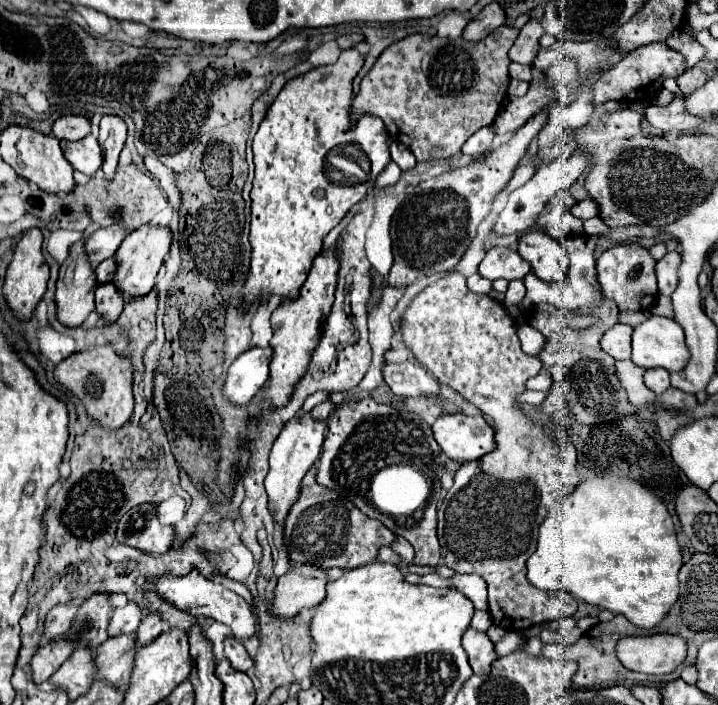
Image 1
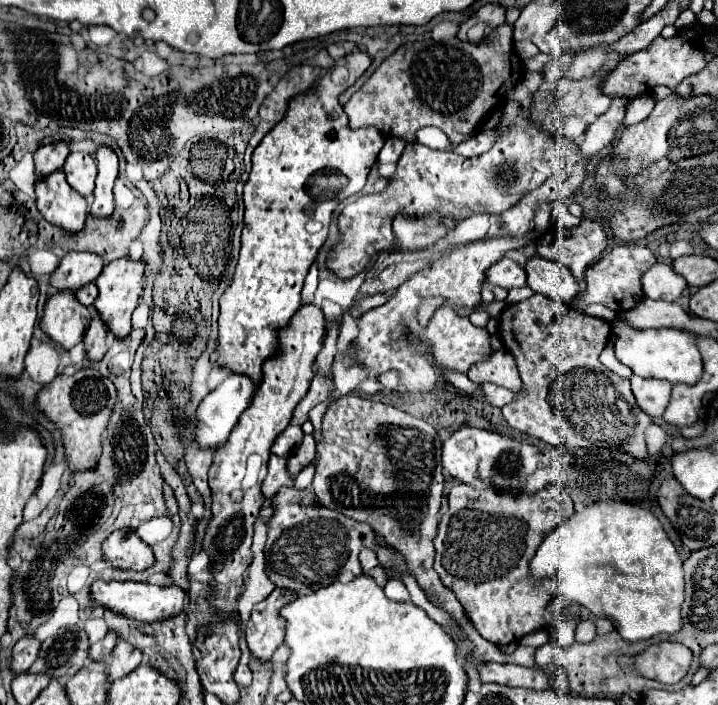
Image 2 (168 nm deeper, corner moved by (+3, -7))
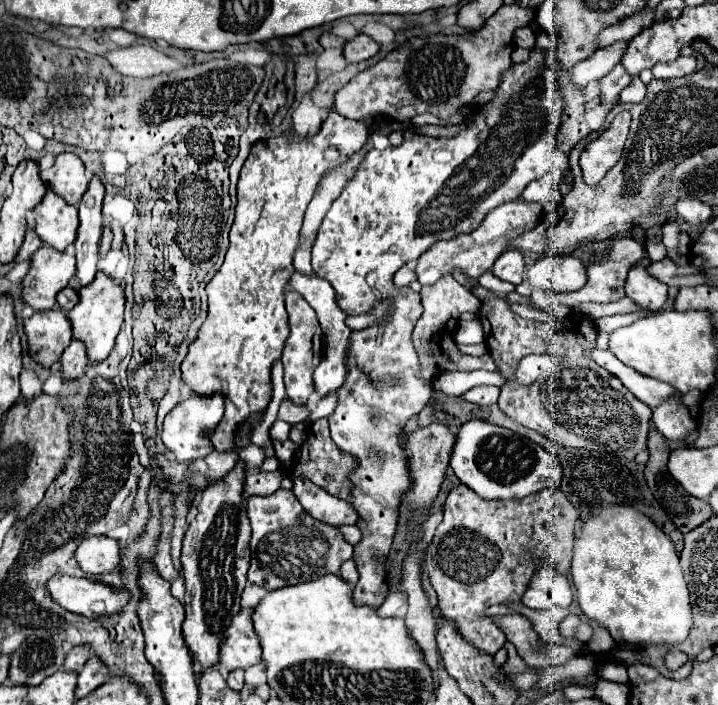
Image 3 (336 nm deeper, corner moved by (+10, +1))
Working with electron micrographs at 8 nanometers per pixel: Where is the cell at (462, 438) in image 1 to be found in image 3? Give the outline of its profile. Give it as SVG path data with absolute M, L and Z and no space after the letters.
M470 420L460 428L450 466L462 484L486 500L524 498L546 488L558 488L562 480L560 462L540 444L484 420Z

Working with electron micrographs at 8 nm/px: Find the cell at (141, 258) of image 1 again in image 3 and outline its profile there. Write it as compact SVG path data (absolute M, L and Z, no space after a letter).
M98 272L94 284L80 288L78 296L80 302L72 308L72 312L68 312L68 318L72 322L72 338L84 342L88 364L104 362L112 352L114 340L124 322L124 290L118 284L114 284L106 274Z

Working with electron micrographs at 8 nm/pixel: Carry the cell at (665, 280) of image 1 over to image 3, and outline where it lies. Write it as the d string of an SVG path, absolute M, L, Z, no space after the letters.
M634 266L626 278L626 296L630 296L638 306L656 312L668 298L668 286L652 280L644 266Z

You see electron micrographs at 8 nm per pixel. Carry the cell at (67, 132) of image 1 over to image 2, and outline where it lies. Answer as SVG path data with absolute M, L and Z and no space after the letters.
M57 140L57 142L41 146L35 152L35 174L43 176L61 168L67 154L69 154L69 144L65 140Z

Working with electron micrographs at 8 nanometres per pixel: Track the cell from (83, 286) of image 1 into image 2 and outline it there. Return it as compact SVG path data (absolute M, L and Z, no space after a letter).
M59 290L45 304L41 328L65 350L71 350L79 340L83 340L89 320L91 312L87 306L77 302L75 292Z

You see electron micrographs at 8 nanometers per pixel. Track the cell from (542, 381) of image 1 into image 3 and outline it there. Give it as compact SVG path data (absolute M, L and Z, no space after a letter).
M476 386L476 388L462 394L464 400L468 400L472 404L478 404L478 406L496 404L498 396L500 396L500 388L496 388L496 386Z

